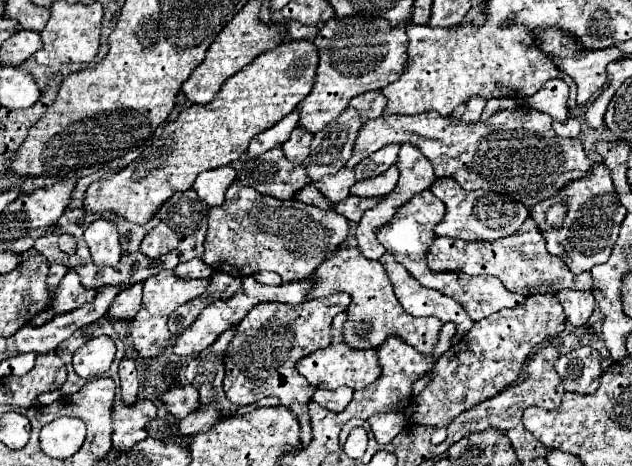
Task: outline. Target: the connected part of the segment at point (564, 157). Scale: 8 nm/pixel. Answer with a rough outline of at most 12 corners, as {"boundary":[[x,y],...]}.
{"boundary":[[528,106],[362,126],[346,168],[412,144],[436,176],[526,208],[594,166]]}

